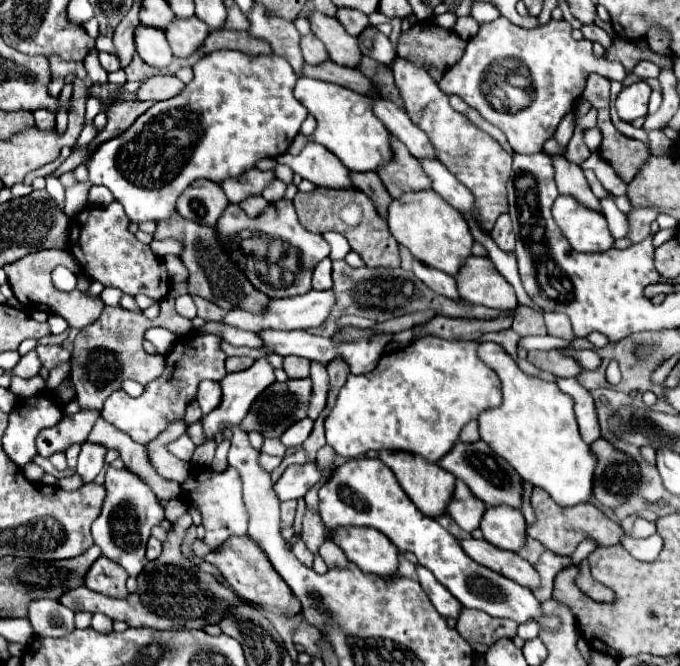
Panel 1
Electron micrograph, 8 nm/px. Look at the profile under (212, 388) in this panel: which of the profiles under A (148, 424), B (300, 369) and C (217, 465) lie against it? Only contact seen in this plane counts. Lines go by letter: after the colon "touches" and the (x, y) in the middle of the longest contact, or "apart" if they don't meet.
A: touches (202, 381)
B: apart
C: apart

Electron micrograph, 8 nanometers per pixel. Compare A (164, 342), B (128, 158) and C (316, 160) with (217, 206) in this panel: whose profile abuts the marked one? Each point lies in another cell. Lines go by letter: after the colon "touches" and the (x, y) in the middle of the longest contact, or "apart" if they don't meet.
A: apart
B: touches (189, 185)
C: apart

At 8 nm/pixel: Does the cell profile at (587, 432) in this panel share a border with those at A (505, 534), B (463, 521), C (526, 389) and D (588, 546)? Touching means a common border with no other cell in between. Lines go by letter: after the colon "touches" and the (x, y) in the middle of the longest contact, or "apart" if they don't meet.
A: apart
B: apart
C: touches (573, 411)
D: apart

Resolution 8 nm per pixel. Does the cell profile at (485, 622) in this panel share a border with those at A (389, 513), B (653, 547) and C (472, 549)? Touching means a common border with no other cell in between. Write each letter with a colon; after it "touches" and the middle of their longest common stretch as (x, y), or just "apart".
A: touches (492, 615)
B: apart
C: apart

